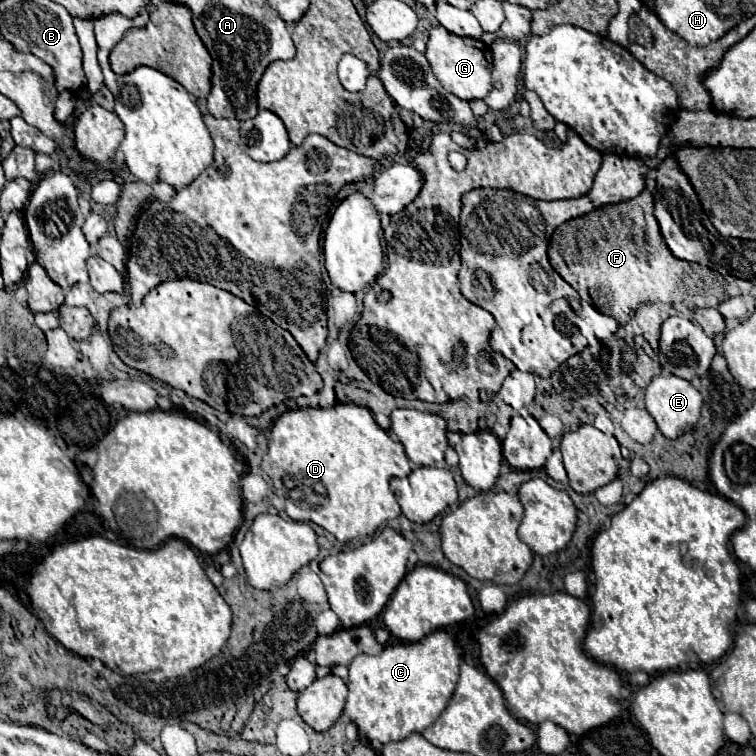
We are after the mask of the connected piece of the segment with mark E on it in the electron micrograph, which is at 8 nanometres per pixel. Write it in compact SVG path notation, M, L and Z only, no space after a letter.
M674 374L654 376L652 382L646 388L646 410L650 412L650 416L654 418L658 430L666 438L676 438L676 436L684 434L684 432L692 430L692 426L700 418L700 408L702 408L700 392L688 380L678 378Z

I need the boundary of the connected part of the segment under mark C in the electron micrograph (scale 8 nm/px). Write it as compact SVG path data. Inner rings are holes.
M436 630L418 642L388 644L376 656L360 654L352 660L344 714L358 726L360 734L366 740L378 740L382 744L404 740L406 736L422 732L424 728L436 722L436 718L442 714L442 710L448 706L448 700L454 694L458 676L460 676L460 654L456 650L456 642L444 630Z

